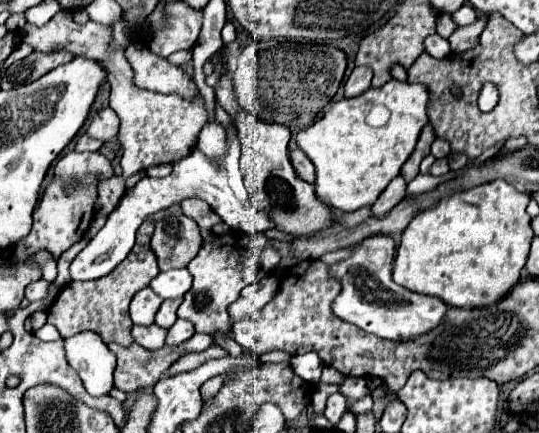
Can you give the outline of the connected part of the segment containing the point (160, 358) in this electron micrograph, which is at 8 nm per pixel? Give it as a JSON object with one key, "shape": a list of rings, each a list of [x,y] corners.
{"shape":[[[196,333],[194,337],[190,337],[190,341],[184,341],[176,347],[168,347],[164,345],[162,349],[156,349],[156,351],[148,351],[148,349],[142,349],[140,345],[132,343],[130,347],[120,347],[120,345],[108,345],[108,349],[116,355],[118,363],[116,363],[116,371],[114,371],[114,385],[124,391],[124,393],[132,393],[132,391],[138,391],[142,387],[152,387],[166,371],[172,363],[176,363],[182,355],[186,353],[200,353],[204,349],[208,349],[212,345],[212,337],[210,335],[200,335]]]}

